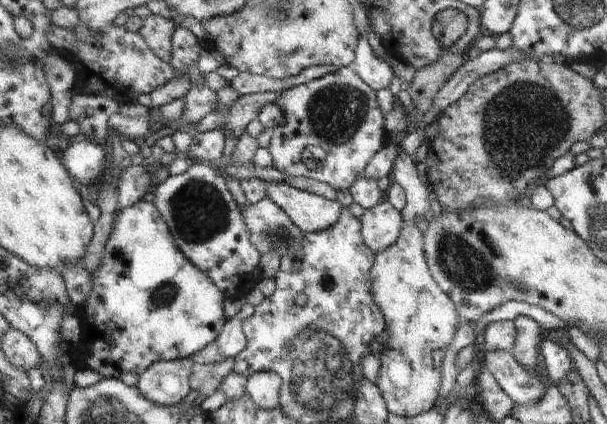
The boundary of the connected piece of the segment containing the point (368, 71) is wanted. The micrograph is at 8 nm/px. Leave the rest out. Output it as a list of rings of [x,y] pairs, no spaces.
[[[365,34],[359,36],[356,54],[356,60],[351,68],[358,73],[358,76],[361,76],[375,90],[388,88],[393,72],[386,63],[377,58]]]

